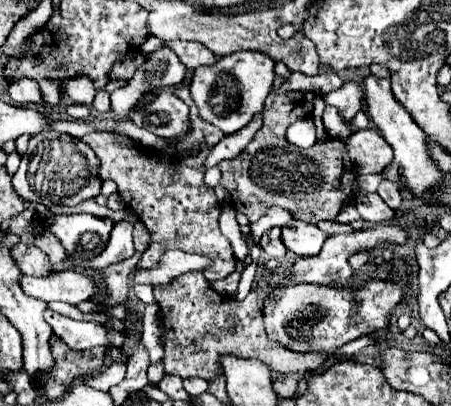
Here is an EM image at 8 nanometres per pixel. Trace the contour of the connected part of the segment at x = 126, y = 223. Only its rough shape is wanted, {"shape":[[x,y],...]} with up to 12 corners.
{"shape":[[132,220],[114,224],[108,246],[91,259],[104,268],[134,254]]}

